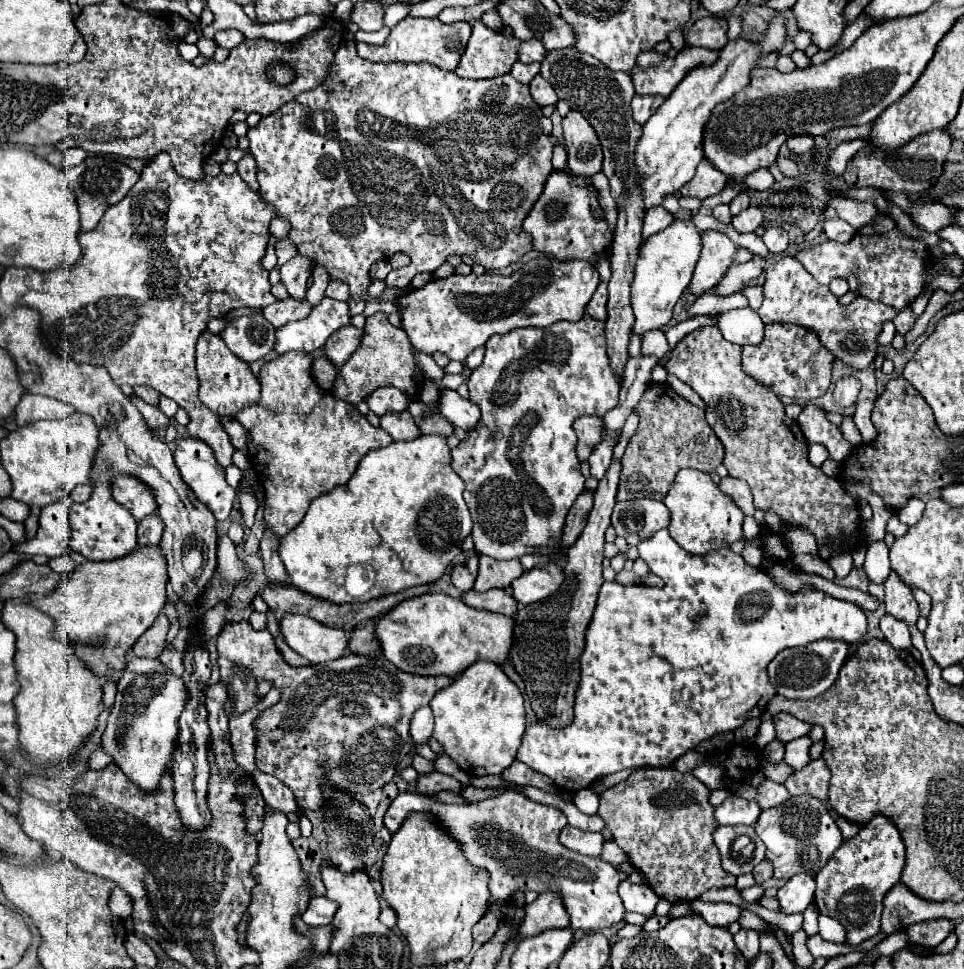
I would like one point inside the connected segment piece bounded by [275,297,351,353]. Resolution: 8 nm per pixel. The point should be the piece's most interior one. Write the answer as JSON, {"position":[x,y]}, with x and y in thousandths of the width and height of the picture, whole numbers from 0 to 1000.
{"position":[322,344]}

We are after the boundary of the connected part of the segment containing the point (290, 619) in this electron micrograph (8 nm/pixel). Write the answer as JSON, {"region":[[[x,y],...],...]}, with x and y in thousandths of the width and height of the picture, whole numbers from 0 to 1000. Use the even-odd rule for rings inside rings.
{"region":[[[294,635],[291,651],[300,668],[323,684],[352,680],[360,670],[358,651],[343,649],[318,635]]]}

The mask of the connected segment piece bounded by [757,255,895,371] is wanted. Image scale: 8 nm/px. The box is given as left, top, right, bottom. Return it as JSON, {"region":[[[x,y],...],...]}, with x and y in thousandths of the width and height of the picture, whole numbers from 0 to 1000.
{"region":[[[818,263],[800,271],[794,280],[791,313],[785,323],[791,333],[808,331],[841,340],[852,350],[854,358],[866,368],[866,373],[872,373],[889,383],[895,383],[906,375],[906,370],[910,368],[910,348],[914,344],[914,337],[918,331],[924,331],[928,327],[928,321],[924,321],[924,317],[897,307],[889,307],[881,315],[872,315],[858,294],[845,290],[843,284],[837,282],[837,278]]]}

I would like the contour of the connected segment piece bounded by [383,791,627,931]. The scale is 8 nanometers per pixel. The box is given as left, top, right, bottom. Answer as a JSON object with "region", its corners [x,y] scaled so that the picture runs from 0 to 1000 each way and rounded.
{"region":[[[420,816],[404,831],[397,845],[399,853],[410,860],[426,837],[451,839],[460,856],[478,868],[480,880],[489,891],[509,901],[509,932],[528,928],[536,917],[555,922],[578,920],[584,924],[596,961],[621,961],[640,955],[650,942],[638,917],[638,911],[642,911],[638,895],[621,884],[607,884],[580,870],[580,858],[588,851],[588,843],[578,833],[555,829],[534,816],[524,816],[518,822],[489,831],[464,831],[449,822]]]}

